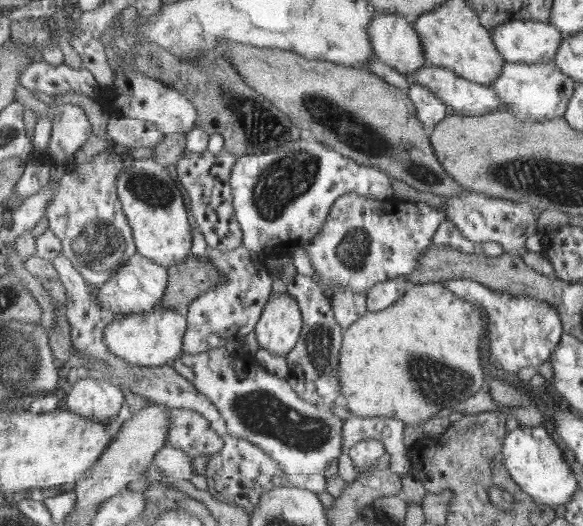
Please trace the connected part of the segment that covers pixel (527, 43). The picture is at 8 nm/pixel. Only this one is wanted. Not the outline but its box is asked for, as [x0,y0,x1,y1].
[492,21,564,64]

